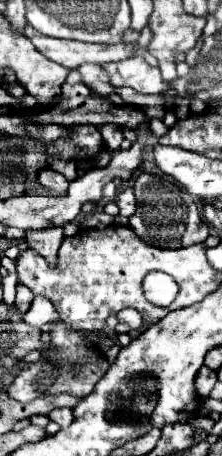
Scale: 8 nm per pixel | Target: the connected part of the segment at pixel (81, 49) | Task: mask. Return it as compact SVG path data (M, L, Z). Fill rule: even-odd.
M30 24L26 26L24 32L32 44L36 46L38 52L42 52L46 58L58 62L60 66L68 70L76 70L82 64L96 62L96 64L106 64L106 62L118 62L128 58L130 54L136 52L136 44L90 44L90 42L76 42L76 40L60 40L60 38L50 38L34 30Z

